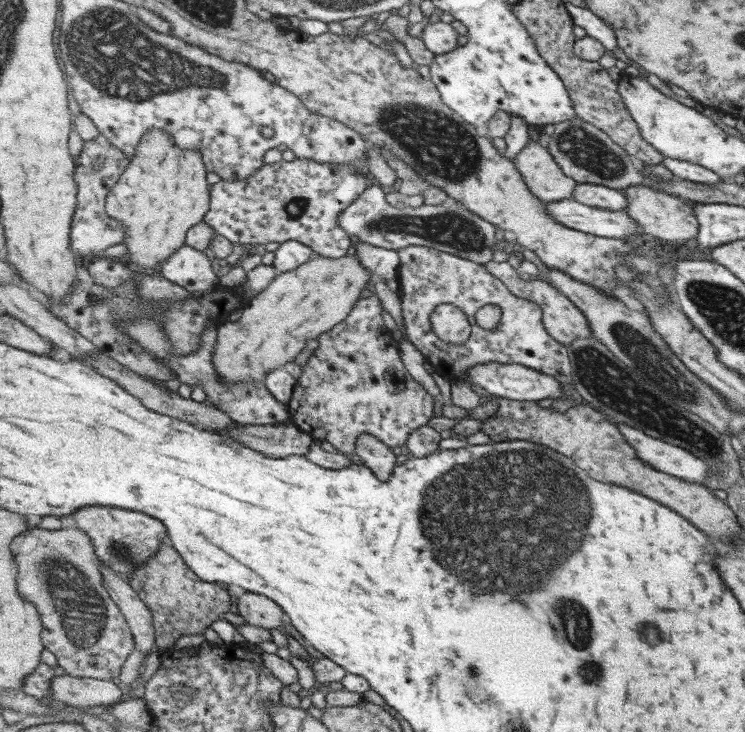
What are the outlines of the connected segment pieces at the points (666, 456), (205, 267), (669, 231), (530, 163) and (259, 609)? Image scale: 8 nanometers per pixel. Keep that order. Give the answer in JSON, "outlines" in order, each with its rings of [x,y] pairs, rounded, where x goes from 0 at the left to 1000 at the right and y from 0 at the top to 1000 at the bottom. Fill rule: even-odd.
{"outlines":[[[[827,579],[839,600],[855,615],[858,626],[874,638],[894,645],[906,653],[933,661],[944,661],[953,637],[921,613],[895,607],[883,597],[871,596],[862,586],[842,579]]],[[[251,333],[246,335],[238,344],[232,344],[223,354],[223,358],[215,363],[211,373],[226,380],[230,385],[248,392],[256,400],[286,396],[294,388],[294,373],[289,373],[289,369],[286,369],[286,358],[281,355],[281,350]]],[[[852,253],[836,258],[846,272],[846,281],[839,286],[862,309],[866,318],[905,333],[918,328],[933,328],[937,320],[937,302],[930,284],[922,276],[893,261],[868,253]]],[[[715,187],[690,216],[707,255],[734,277],[769,272],[777,250],[761,240],[737,202],[729,202]]],[[[330,807],[319,817],[319,839],[329,850],[353,857],[377,858],[383,835],[364,817]]]]}

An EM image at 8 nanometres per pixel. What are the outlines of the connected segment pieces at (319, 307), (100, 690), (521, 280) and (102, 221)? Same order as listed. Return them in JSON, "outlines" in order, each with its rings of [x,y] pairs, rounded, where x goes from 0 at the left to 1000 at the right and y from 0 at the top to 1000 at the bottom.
{"outlines":[[[[479,343],[475,348],[458,352],[428,348],[405,361],[399,369],[374,374],[361,392],[328,421],[326,432],[318,440],[305,437],[293,447],[293,470],[287,481],[287,497],[290,507],[293,504],[293,512],[302,523],[313,526],[332,523],[332,519],[356,523],[360,508],[395,495],[405,484],[415,464],[427,464],[432,455],[442,454],[459,441],[485,408],[485,399],[497,393],[503,380],[497,367],[486,359]]],[[[93,921],[71,925],[67,945],[72,956],[99,971],[123,964],[152,966],[165,959],[165,943],[150,929],[98,925]]],[[[686,351],[678,358],[659,357],[651,361],[659,373],[670,378],[685,395],[687,400],[694,404],[718,411],[730,423],[730,437],[734,451],[740,459],[745,460],[753,470],[764,473],[769,470],[776,462],[793,462],[795,448],[792,440],[788,437],[785,428],[765,408],[758,404],[742,388],[732,385],[721,380],[705,378],[693,365],[690,351]]],[[[138,184],[113,195],[107,209],[101,243],[105,247],[105,287],[99,292],[97,305],[97,337],[103,347],[119,347],[123,344],[136,350],[138,342],[162,333],[169,324],[169,311],[142,288],[142,276],[146,262],[164,243],[174,224],[174,217],[149,197],[149,193]]]]}

